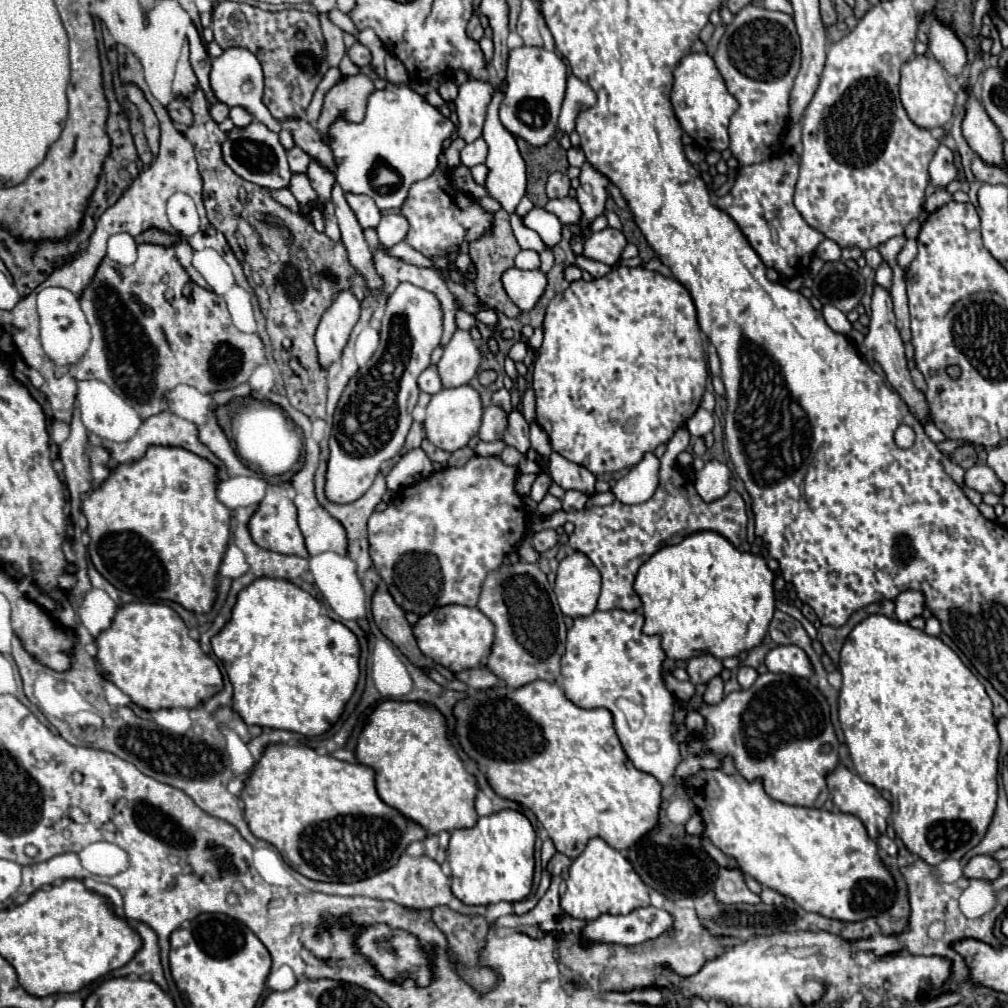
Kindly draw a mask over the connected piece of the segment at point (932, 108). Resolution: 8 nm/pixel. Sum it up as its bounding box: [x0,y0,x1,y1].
[900,55,956,129]

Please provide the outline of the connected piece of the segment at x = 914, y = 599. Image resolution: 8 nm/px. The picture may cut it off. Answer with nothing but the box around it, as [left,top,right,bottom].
[894,591,926,623]

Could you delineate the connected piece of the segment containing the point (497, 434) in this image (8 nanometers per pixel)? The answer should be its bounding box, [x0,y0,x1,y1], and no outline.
[478,407,506,441]

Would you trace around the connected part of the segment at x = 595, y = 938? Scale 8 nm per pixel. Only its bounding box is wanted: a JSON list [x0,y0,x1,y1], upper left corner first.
[582,907,674,945]

